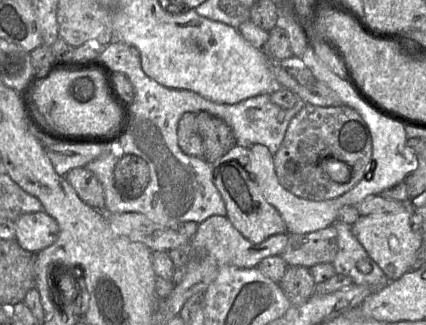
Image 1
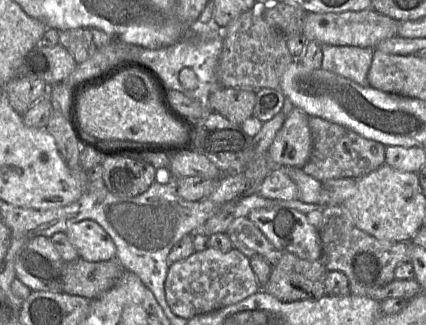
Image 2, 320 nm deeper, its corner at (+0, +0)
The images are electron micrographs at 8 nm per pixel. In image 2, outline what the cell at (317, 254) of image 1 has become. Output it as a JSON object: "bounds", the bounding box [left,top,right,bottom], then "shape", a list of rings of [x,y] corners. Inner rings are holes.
{"bounds":[226,217,283,260],"shape":[[[248,217],[235,218],[226,230],[233,248],[246,257],[251,258],[256,254],[276,257],[280,260],[283,252],[277,250],[258,227]]]}

